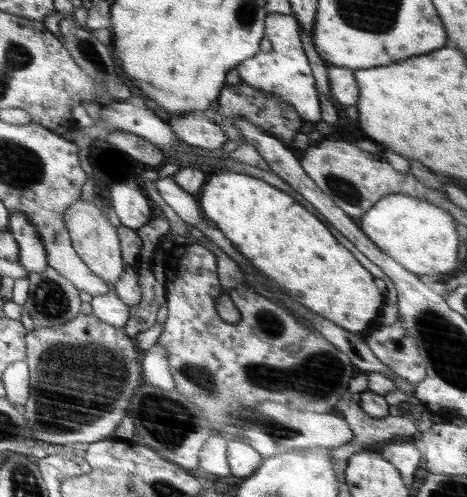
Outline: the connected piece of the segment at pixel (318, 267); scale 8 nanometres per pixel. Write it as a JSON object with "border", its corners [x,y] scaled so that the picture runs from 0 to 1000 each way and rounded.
{"border":[[[490,342],[454,348],[443,372],[428,392],[435,427],[445,441],[456,443],[488,479],[501,483],[514,511],[557,547],[565,547],[578,563],[587,563],[625,604],[642,608],[660,624],[698,636],[698,644],[749,668],[775,668],[792,644],[809,632],[818,616],[818,592],[801,571],[801,555],[771,535],[771,527],[719,487],[711,467],[660,423],[651,423],[625,394],[612,386],[527,350],[505,350]]]}

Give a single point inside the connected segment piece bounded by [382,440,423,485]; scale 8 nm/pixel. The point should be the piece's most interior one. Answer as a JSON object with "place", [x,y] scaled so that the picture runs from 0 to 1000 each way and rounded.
{"place":[865,915]}

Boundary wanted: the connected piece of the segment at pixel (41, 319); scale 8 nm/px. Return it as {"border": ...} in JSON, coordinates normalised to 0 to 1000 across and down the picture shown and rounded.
{"border":[[[105,535],[92,547],[69,547],[64,559],[64,600],[51,618],[81,660],[146,654],[169,638],[173,584],[126,543]]]}

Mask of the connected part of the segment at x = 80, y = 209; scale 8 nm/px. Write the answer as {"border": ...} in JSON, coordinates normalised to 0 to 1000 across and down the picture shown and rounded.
{"border":[[[173,394],[169,404],[143,427],[143,449],[152,463],[163,503],[171,515],[197,537],[206,551],[248,575],[263,563],[272,527],[263,513],[255,457],[244,455],[229,437],[212,406],[188,406]]]}

